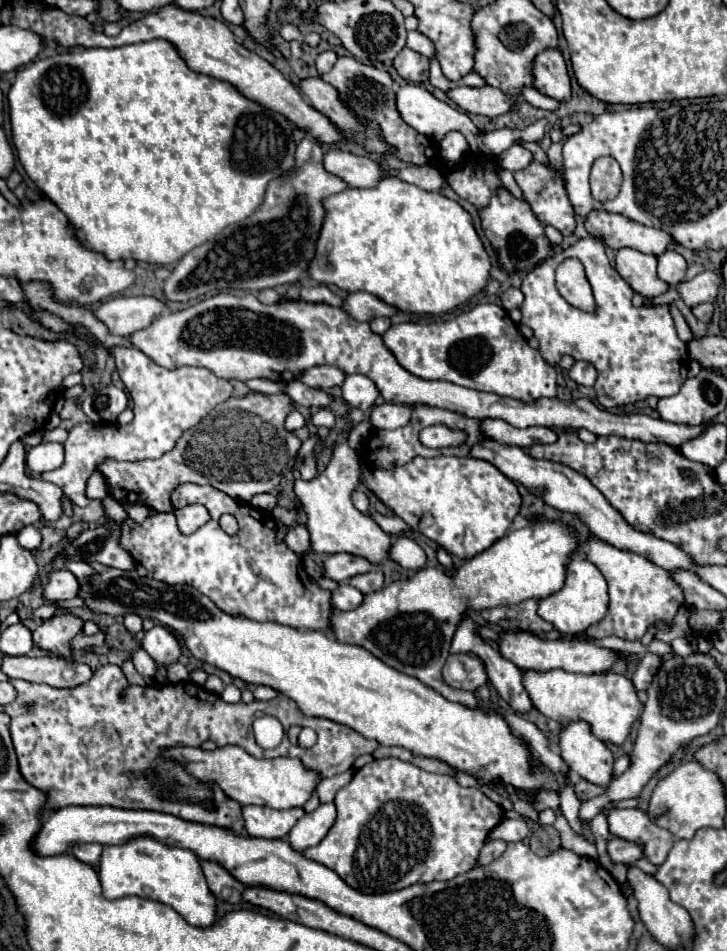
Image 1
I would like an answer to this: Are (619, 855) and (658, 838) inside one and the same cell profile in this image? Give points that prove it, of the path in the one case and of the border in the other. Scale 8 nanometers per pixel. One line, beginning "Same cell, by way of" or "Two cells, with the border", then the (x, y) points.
Two cells, with the border (610, 837), (627, 839), (628, 841), (633, 841), (634, 843), (639, 843), (640, 845), (643, 845), (645, 857)

